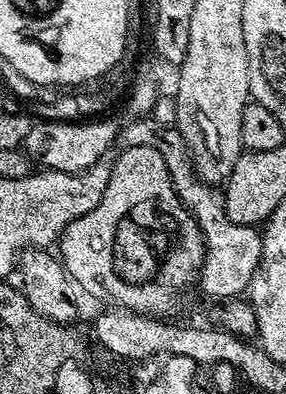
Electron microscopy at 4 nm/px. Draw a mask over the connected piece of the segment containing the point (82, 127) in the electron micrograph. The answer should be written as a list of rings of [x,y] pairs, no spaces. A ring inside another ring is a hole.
[[[107,116],[100,118],[103,118],[100,122],[95,122],[96,120],[36,121],[23,138],[21,149],[32,163],[40,167],[66,174],[80,174],[93,168],[93,164],[97,164],[101,156],[111,154],[113,150],[111,145],[114,147],[119,137],[120,127],[114,126]]]

